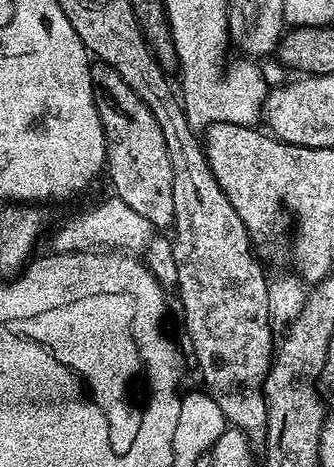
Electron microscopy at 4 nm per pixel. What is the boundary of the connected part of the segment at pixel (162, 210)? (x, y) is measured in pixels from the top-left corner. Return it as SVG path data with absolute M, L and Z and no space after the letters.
M101 63L90 66L90 78L94 88L96 111L106 140L106 167L110 181L118 185L117 196L121 197L136 215L151 219L173 218L172 205L172 159L168 159L168 147L164 147L164 131L156 123L156 115L148 111L144 99L124 83L120 71Z

